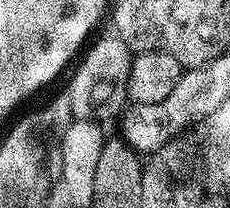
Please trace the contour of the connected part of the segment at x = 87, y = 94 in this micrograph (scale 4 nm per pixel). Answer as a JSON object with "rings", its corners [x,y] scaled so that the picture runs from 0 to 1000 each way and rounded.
{"rings":[[[504,173],[439,183],[404,226],[396,221],[348,264],[352,303],[339,308],[335,341],[300,394],[291,447],[309,538],[330,582],[439,596],[452,591],[452,567],[504,572],[530,543],[526,505],[548,505],[552,346],[578,303],[578,260]]]}

